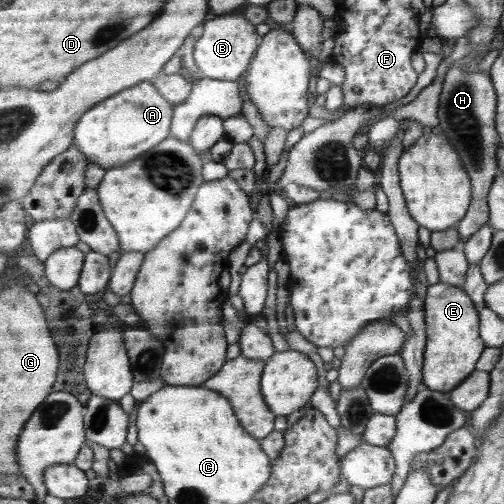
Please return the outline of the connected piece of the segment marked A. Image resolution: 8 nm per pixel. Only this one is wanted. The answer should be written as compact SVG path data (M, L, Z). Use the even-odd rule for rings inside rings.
M147 81L109 97L84 114L77 126L75 145L94 164L104 168L124 166L167 141L171 137L174 120L175 106L159 92L155 84Z

